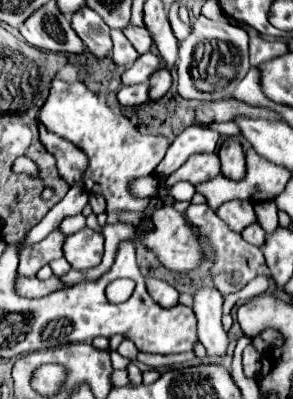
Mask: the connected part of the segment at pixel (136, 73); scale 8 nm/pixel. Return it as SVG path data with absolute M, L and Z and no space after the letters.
M147 52L143 56L139 56L135 60L135 64L131 64L125 74L121 76L123 84L141 84L141 82L149 82L151 74L157 72L161 68L161 58L153 52Z

